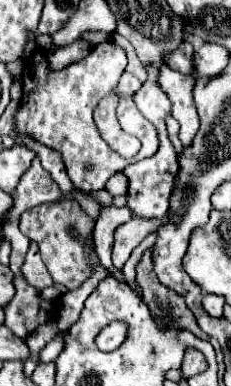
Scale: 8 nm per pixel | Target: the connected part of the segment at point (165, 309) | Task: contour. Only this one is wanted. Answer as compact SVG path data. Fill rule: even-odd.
M152 248L144 252L142 261L136 267L136 281L142 291L144 303L150 307L150 313L160 327L186 329L196 337L210 341L210 337L198 329L192 311L188 309L186 301L182 301L182 295L170 291L156 279L156 273L152 269Z

